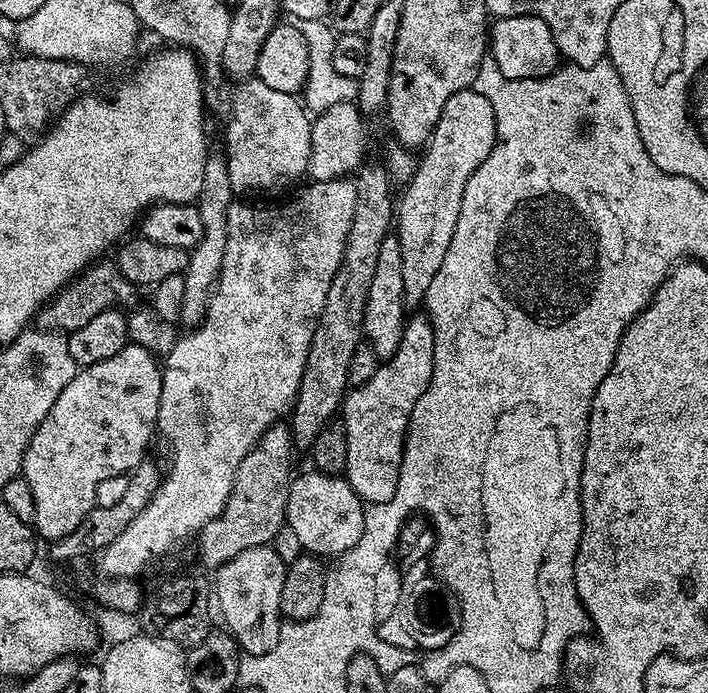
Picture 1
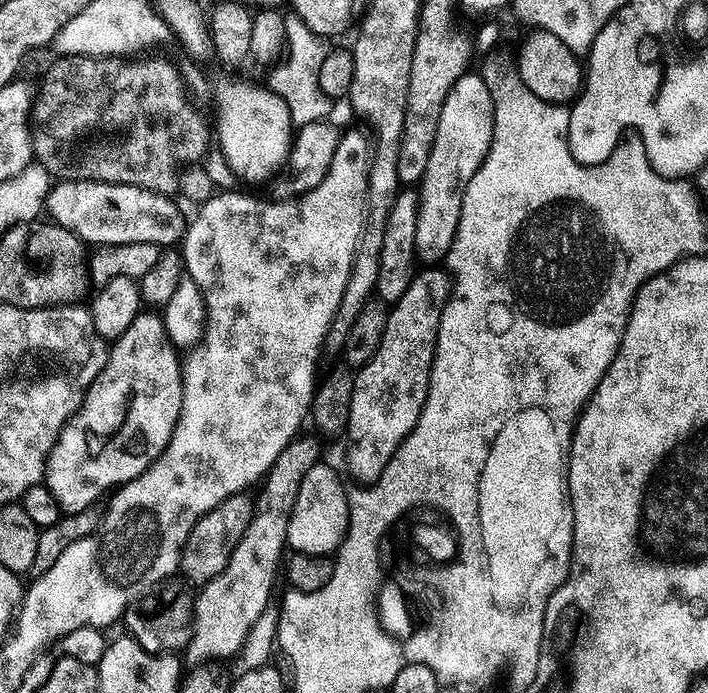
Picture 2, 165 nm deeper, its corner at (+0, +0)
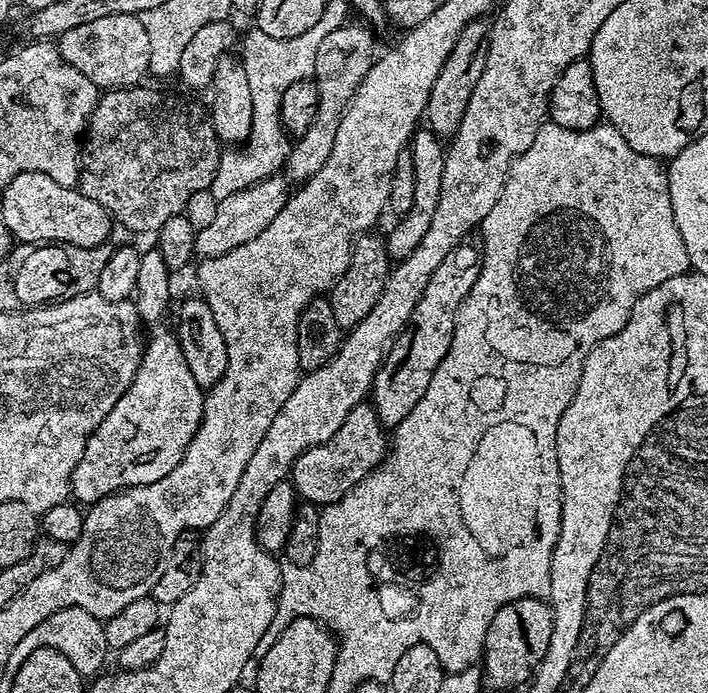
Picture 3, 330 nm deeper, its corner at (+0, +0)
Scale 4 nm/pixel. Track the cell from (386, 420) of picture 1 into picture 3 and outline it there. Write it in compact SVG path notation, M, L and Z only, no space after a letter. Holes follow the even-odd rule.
M459 244L454 246L454 250L450 250L450 254L446 254L445 260L430 277L426 290L422 290L422 298L418 298L418 306L414 306L408 327L392 341L384 354L384 361L372 383L370 403L385 429L395 430L402 418L406 418L406 414L410 414L410 410L414 410L414 406L422 402L422 394L426 394L426 386L430 386L430 378L434 378L438 362L442 362L442 358L446 358L450 350L458 306L462 306L466 294L470 294L480 273L482 252L473 244Z

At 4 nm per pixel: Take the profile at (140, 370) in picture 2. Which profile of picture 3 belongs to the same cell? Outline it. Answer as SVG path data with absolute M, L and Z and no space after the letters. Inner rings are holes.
M149 248L149 252L140 252L134 303L141 325L146 326L147 335L149 332L152 337L149 340L147 337L143 345L140 368L134 374L134 382L130 382L126 394L118 398L114 410L110 410L98 430L94 430L94 434L86 442L86 450L82 450L82 458L78 458L78 466L74 466L71 495L84 506L91 506L104 496L111 496L113 492L123 492L125 488L166 478L166 474L170 474L170 470L174 470L174 466L178 466L178 462L186 454L204 417L205 389L194 382L194 374L190 374L190 366L186 366L186 358L182 354L182 346L175 331L169 325L168 328L164 325L164 315L167 314L168 303L172 300L172 284L168 281L170 270L159 248Z

